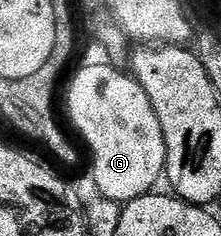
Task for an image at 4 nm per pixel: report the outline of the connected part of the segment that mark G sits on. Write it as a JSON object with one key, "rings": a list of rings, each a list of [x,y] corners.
{"rings":[[[109,64],[82,67],[68,86],[68,114],[85,144],[92,149],[92,174],[96,177],[99,197],[127,204],[157,189],[156,181],[165,177],[166,140],[162,136],[162,124],[158,124],[158,116],[150,104],[150,96],[146,96],[131,73]]]}

